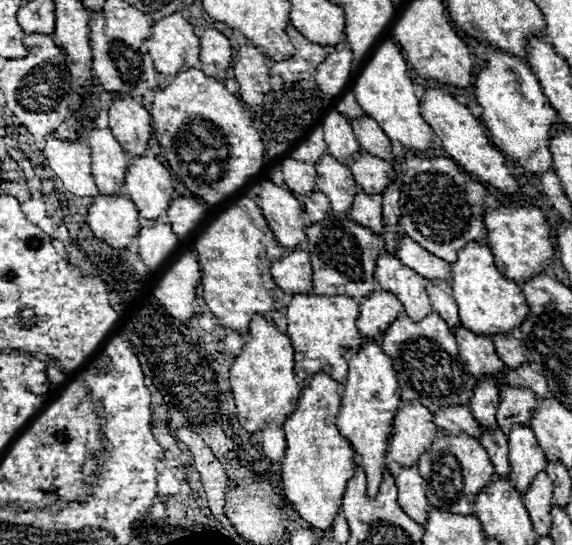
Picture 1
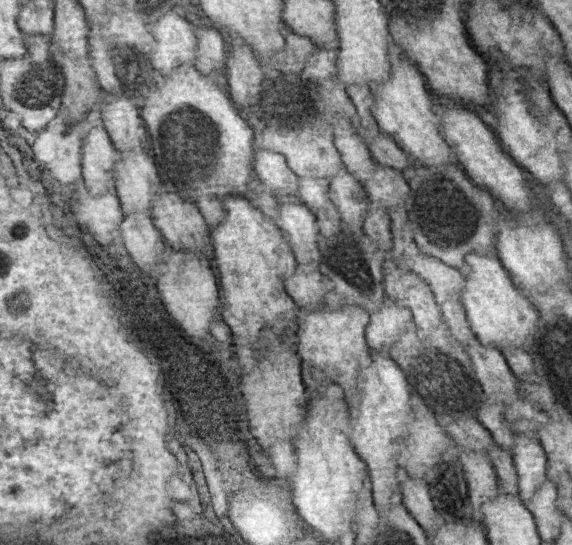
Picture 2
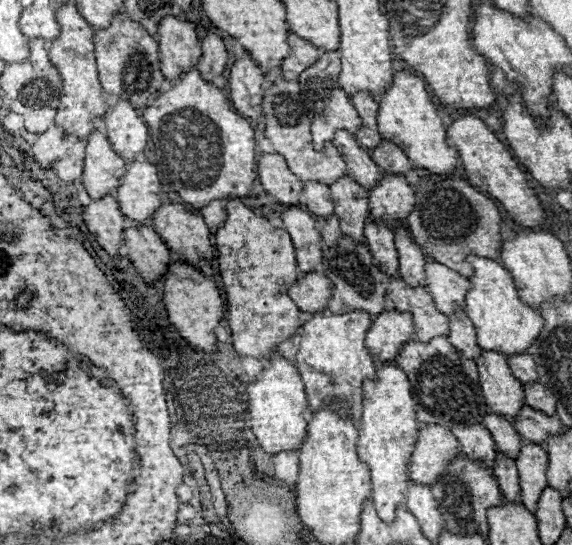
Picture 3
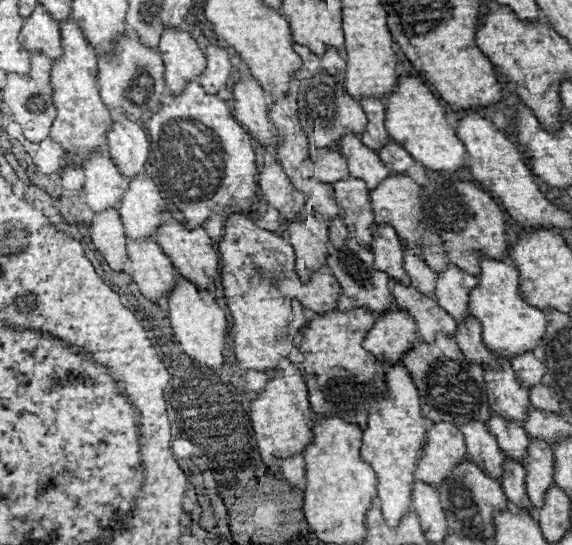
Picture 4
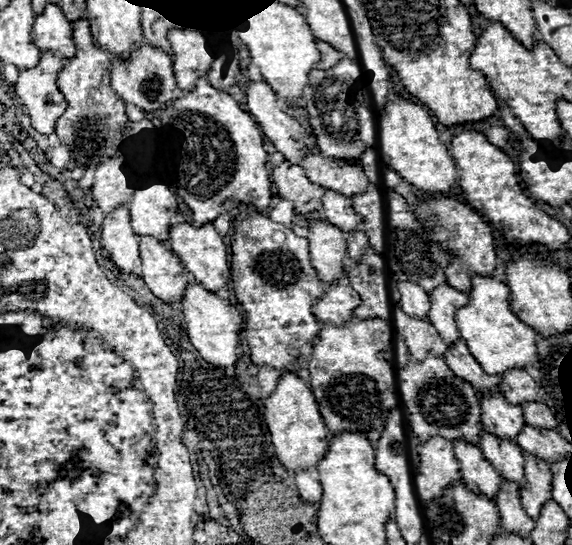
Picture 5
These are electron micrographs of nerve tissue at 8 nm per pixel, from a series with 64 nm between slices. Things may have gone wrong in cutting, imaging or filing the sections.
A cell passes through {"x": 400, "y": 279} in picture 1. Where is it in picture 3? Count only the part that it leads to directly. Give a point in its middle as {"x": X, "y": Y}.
{"x": 428, "y": 323}

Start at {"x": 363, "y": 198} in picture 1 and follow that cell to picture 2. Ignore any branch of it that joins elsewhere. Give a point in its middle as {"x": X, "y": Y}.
{"x": 377, "y": 224}

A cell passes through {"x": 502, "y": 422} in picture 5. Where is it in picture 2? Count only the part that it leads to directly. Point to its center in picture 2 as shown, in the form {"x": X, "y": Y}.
{"x": 490, "y": 368}

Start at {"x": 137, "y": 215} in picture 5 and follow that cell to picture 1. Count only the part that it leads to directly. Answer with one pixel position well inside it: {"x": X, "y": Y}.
{"x": 148, "y": 183}

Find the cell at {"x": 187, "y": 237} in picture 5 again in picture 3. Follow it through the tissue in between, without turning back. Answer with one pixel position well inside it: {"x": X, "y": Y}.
{"x": 186, "y": 234}

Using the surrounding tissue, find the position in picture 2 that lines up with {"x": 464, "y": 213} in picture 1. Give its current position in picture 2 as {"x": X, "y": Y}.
{"x": 470, "y": 218}

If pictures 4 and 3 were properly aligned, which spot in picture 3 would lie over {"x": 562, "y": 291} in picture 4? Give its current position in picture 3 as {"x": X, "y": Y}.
{"x": 561, "y": 298}

